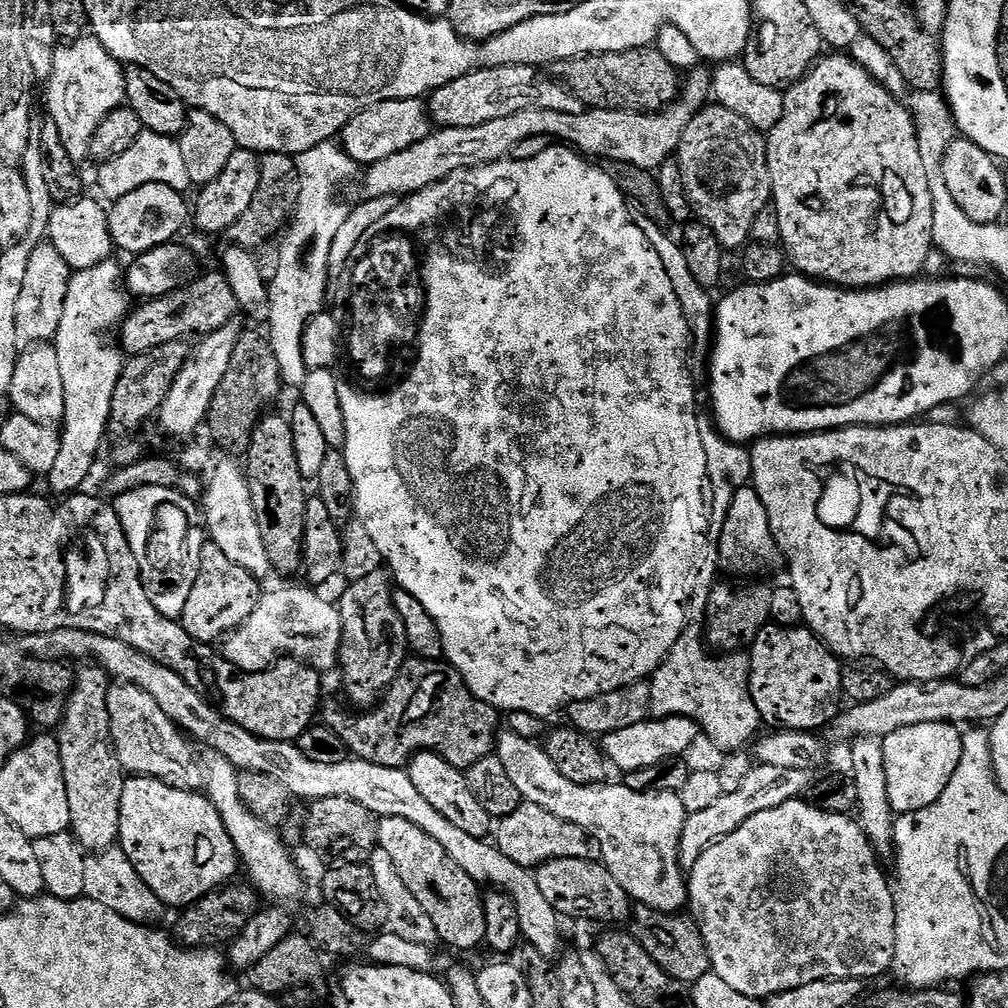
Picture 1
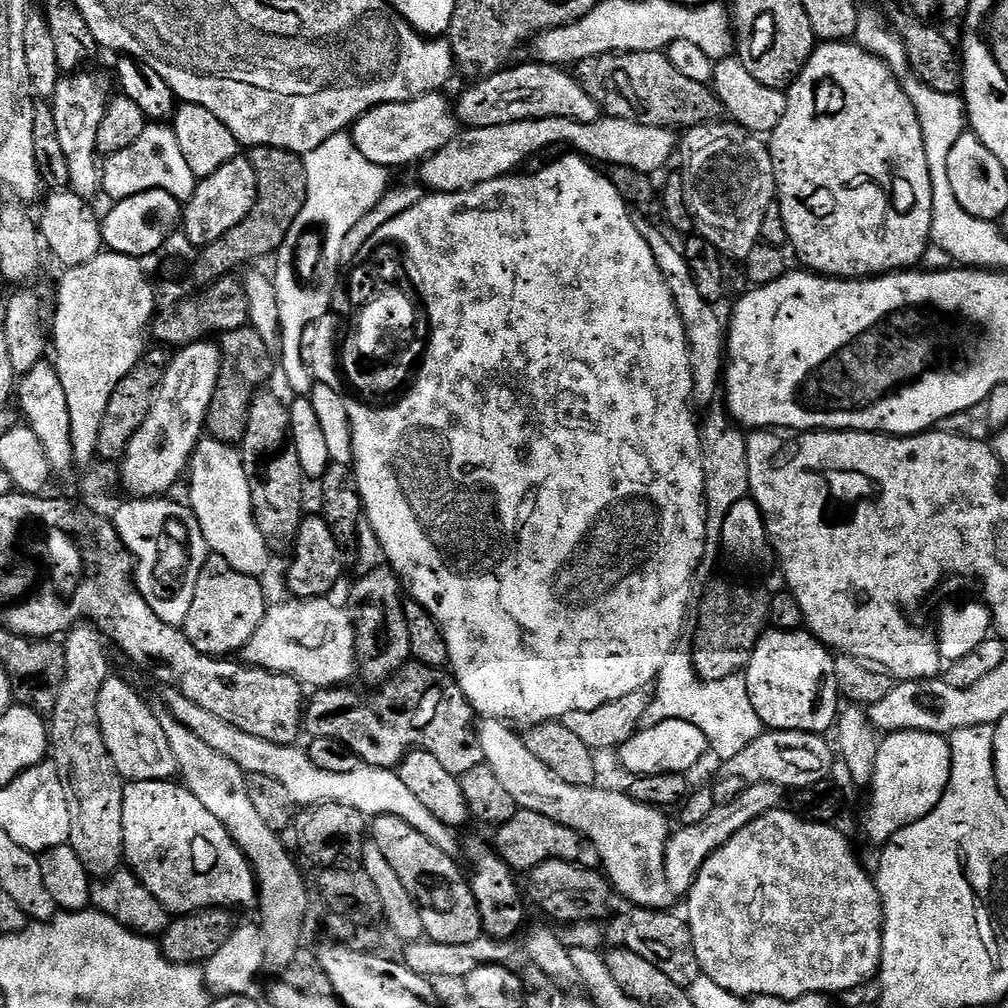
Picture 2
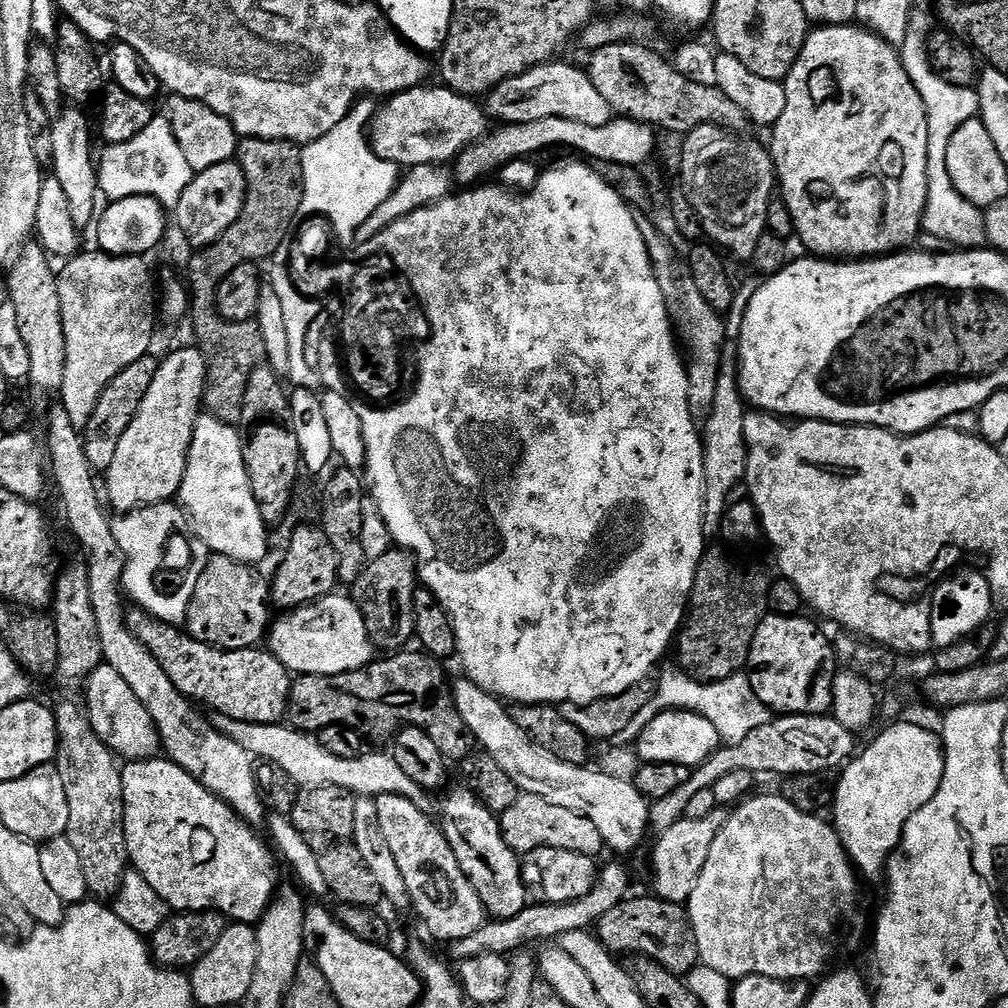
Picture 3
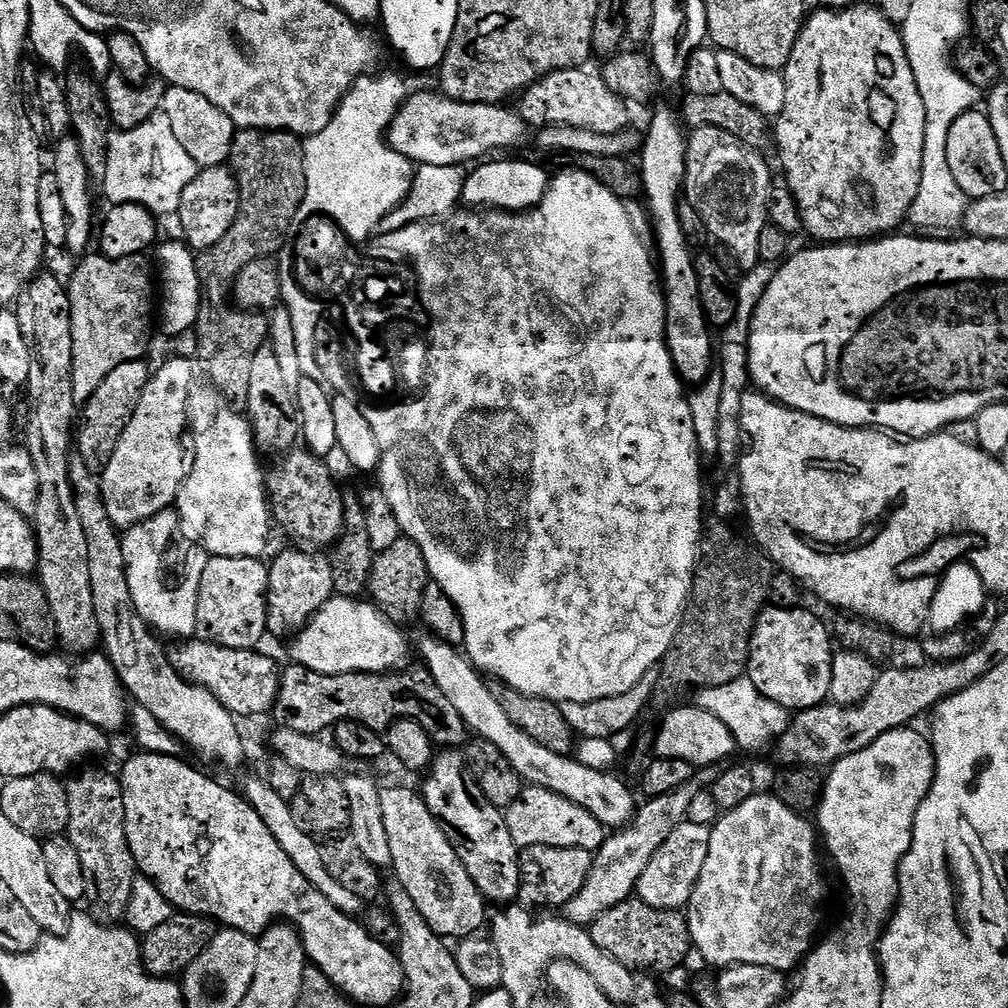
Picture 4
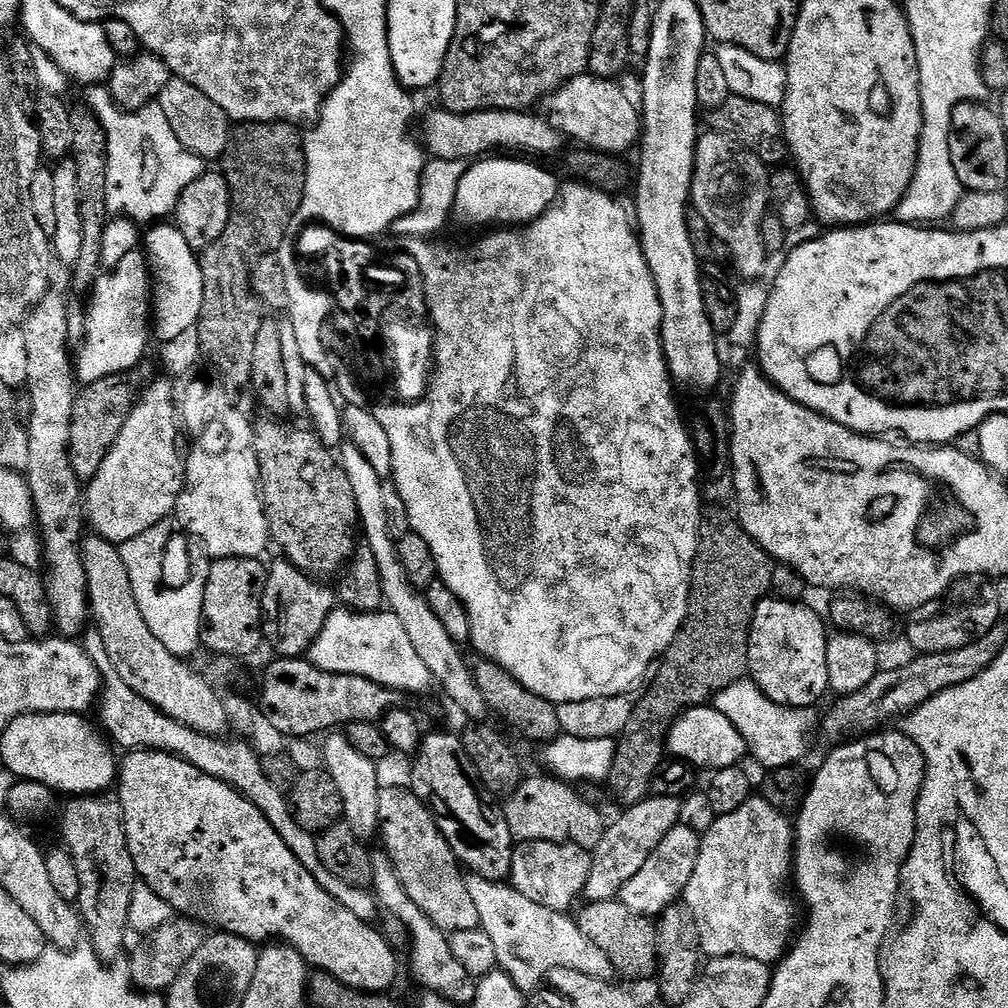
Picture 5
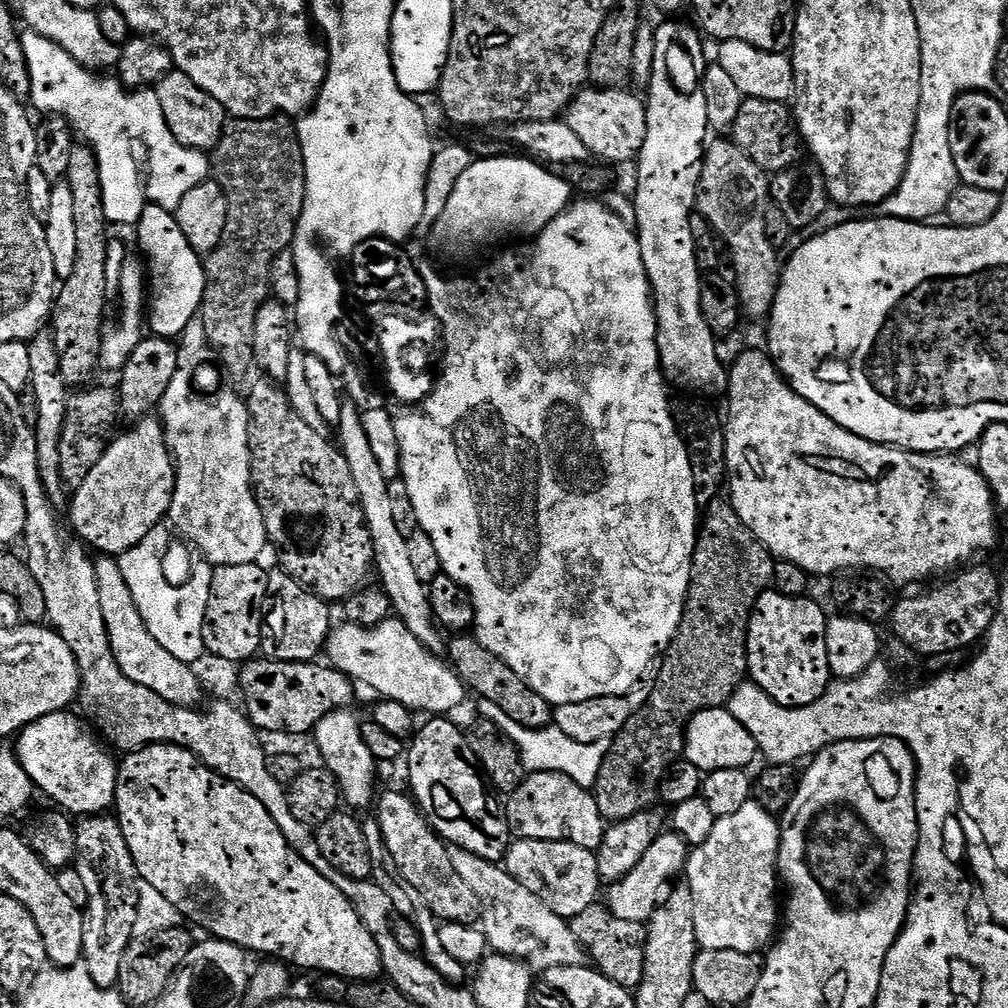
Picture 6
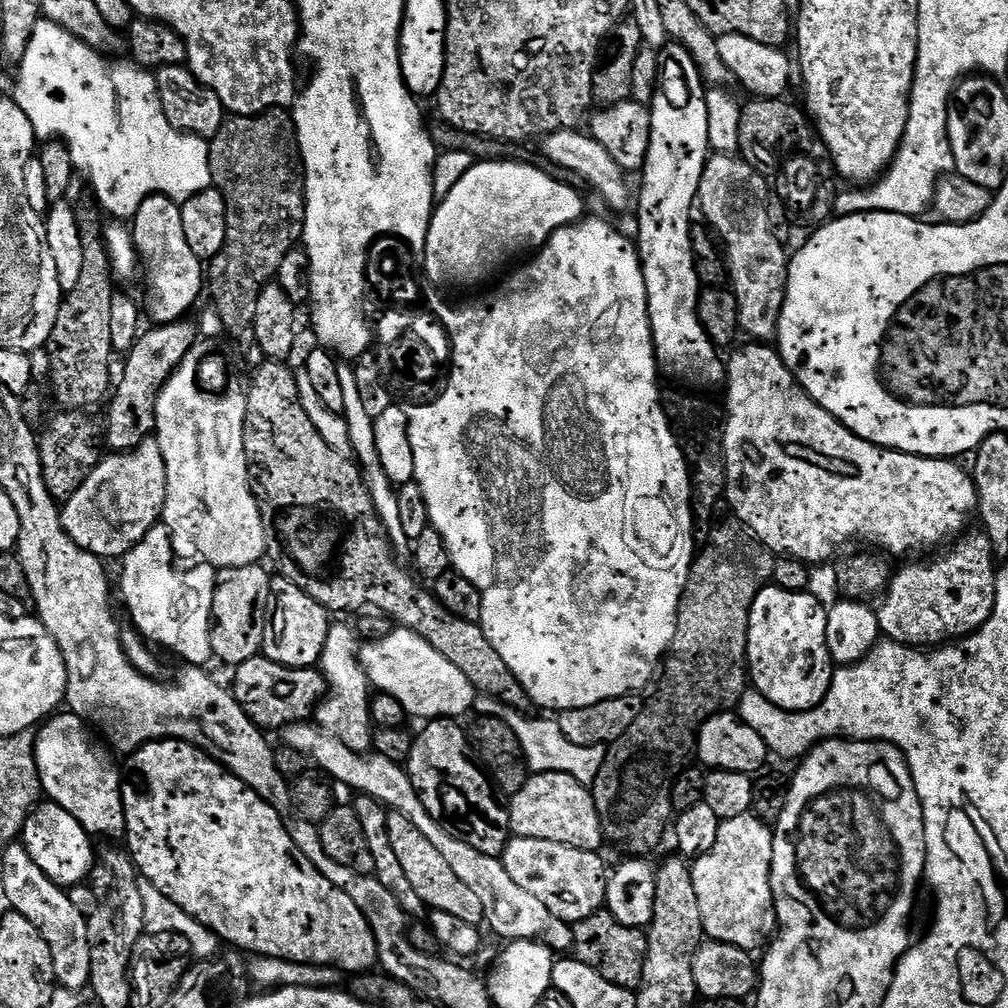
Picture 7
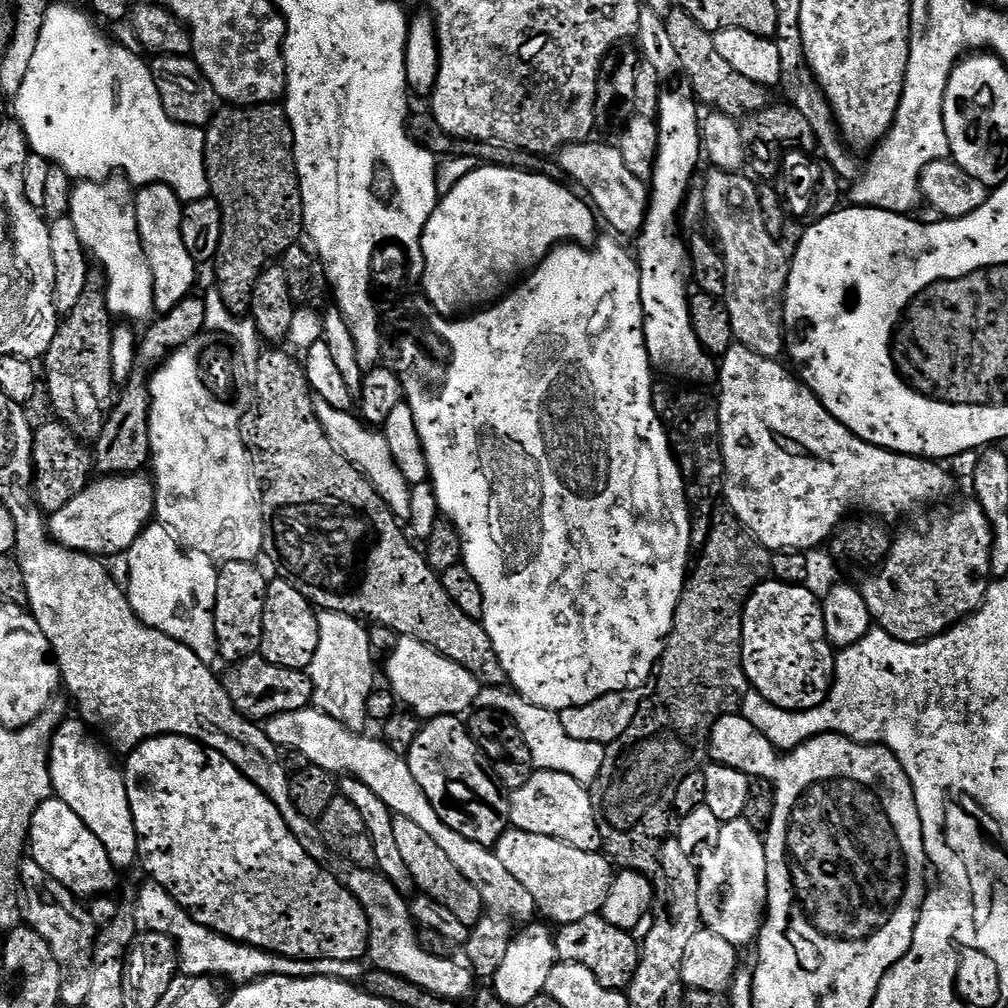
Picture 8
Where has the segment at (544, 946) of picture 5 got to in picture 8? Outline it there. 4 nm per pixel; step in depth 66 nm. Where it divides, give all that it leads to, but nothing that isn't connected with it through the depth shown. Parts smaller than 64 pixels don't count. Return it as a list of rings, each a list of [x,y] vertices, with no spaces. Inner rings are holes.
[[[315,706],[270,718],[263,729],[277,748],[306,754],[311,767],[365,783],[370,790],[374,790],[374,794],[382,798],[395,817],[410,818],[410,822],[415,822],[421,830],[426,830],[426,834],[434,838],[434,843],[442,849],[446,858],[450,858],[450,862],[458,866],[458,870],[471,882],[474,890],[482,894],[485,909],[513,921],[524,920],[520,922],[531,921],[535,917],[532,915],[537,915],[534,894],[530,894],[530,890],[526,890],[526,886],[522,886],[522,882],[518,882],[518,878],[514,878],[514,874],[510,874],[510,870],[506,870],[506,866],[498,862],[493,849],[478,842],[470,842],[470,838],[462,838],[462,834],[450,830],[450,826],[446,826],[446,822],[438,818],[438,810],[430,806],[430,798],[422,794],[422,786],[418,786],[414,774],[410,774],[407,759],[394,754],[394,750],[390,750],[383,739],[376,737],[375,740],[369,734],[353,732],[340,722],[334,722],[334,718],[320,712]]]

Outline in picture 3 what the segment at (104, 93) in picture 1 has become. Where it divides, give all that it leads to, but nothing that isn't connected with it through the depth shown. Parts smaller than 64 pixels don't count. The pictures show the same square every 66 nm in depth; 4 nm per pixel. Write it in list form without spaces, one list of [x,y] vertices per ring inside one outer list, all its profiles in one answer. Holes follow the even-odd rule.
[[[68,106],[65,107],[63,109],[63,111],[61,111],[60,115],[55,117],[55,119],[53,119],[51,121],[50,127],[52,130],[52,137],[54,138],[54,158],[52,159],[52,163],[51,163],[51,169],[52,170],[56,170],[56,172],[54,172],[54,178],[58,181],[58,182],[62,182],[62,190],[66,190],[66,202],[70,202],[70,218],[74,218],[74,222],[76,223],[77,228],[84,230],[87,229],[86,226],[88,224],[91,225],[93,223],[93,221],[95,221],[97,219],[98,216],[98,207],[96,208],[96,196],[97,196],[97,200],[98,200],[98,193],[100,192],[100,177],[98,175],[98,164],[97,161],[94,159],[94,152],[93,152],[93,156],[92,156],[92,136],[93,136],[93,140],[94,140],[94,128],[92,125],[92,128],[90,125],[88,125],[88,120],[86,117],[83,116],[81,111],[81,109],[79,107],[76,106]]]

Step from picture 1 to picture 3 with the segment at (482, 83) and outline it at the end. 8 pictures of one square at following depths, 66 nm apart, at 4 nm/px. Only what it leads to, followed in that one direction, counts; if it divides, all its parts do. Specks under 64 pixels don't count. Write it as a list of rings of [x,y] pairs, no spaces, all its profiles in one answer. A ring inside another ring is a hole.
[[[560,63],[539,64],[499,84],[486,97],[487,115],[501,125],[538,122],[538,118],[570,118],[570,122],[583,122],[585,126],[609,124],[614,118],[610,102],[590,82],[587,71]]]

